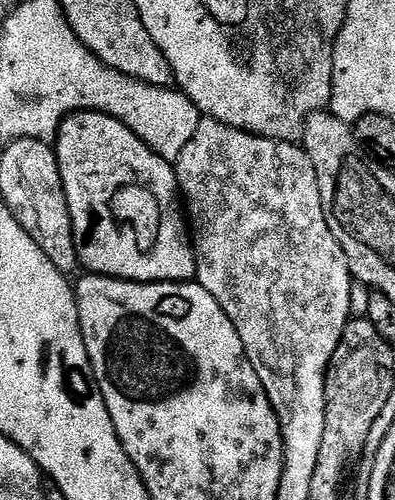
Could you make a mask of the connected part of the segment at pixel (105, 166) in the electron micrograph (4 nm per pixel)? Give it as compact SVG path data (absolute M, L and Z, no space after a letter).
M84 111L72 113L59 128L58 137L53 141L53 157L59 162L61 183L67 200L67 210L71 216L71 226L75 236L75 257L84 265L86 272L100 277L118 277L120 281L142 281L144 283L158 283L161 281L195 281L195 246L192 234L189 232L188 222L185 220L185 209L181 204L181 194L177 188L172 162L157 155L136 135L125 123L107 113Z

